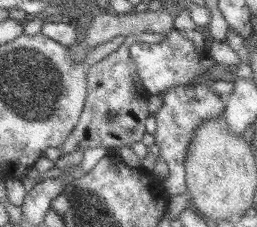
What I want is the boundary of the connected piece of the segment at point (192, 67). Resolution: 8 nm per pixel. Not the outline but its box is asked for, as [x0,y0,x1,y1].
[128,30,206,95]

